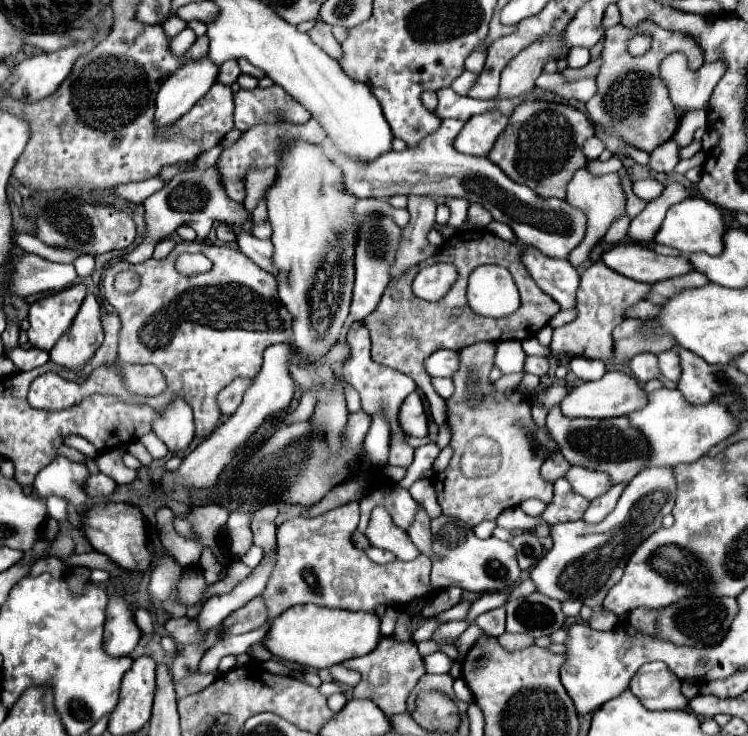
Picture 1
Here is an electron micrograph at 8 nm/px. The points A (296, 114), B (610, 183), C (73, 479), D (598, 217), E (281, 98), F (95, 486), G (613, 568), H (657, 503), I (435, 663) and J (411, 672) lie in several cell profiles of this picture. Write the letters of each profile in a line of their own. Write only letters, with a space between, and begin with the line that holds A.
A E
B D
C
F
G H
I
J

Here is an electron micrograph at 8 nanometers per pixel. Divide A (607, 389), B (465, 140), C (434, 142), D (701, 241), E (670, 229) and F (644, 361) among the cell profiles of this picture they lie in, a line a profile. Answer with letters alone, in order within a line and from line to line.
A
B
C
D E
F

